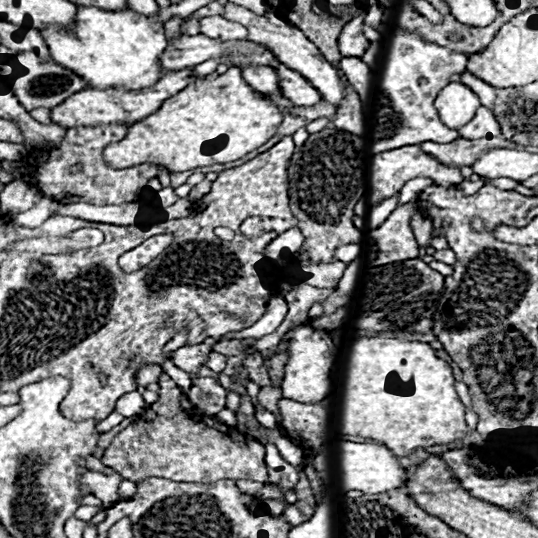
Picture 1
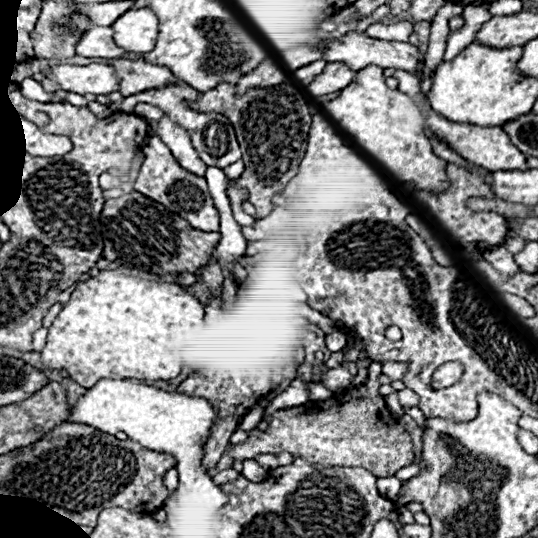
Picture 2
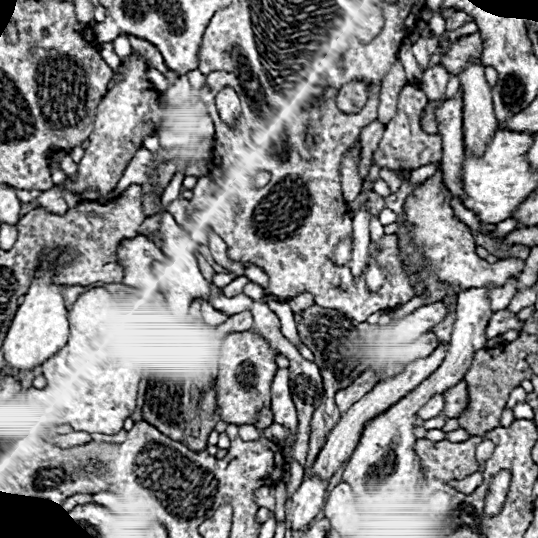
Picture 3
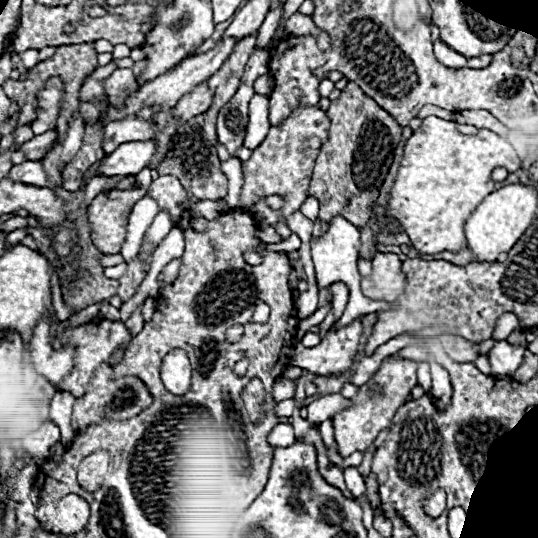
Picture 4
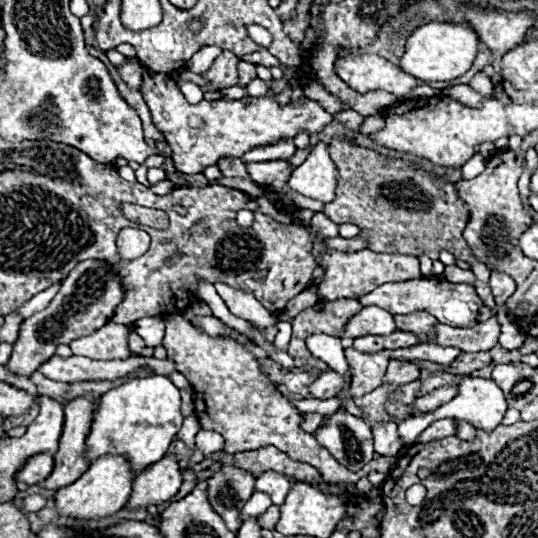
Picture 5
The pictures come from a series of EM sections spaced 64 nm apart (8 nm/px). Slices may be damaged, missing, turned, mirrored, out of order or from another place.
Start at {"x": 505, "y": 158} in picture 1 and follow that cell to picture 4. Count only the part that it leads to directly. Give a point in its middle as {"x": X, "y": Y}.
{"x": 249, "y": 18}

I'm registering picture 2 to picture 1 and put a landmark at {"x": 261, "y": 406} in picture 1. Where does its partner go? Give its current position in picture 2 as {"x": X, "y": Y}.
{"x": 287, "y": 375}

